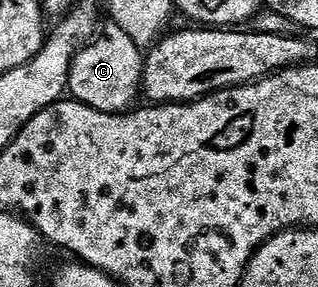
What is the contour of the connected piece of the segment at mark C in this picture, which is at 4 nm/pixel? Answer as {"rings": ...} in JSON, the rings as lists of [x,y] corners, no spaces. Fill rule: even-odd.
{"rings":[[[114,22],[105,24],[102,25],[103,33],[101,28],[98,35],[84,44],[73,58],[67,86],[70,95],[85,106],[102,112],[123,114],[134,109],[137,104],[135,99],[140,99],[145,56],[140,45],[135,44],[133,38],[129,38],[125,30],[121,30],[121,26],[117,26]]]}

